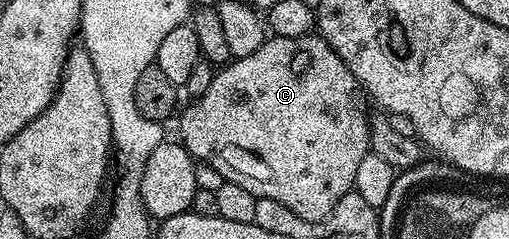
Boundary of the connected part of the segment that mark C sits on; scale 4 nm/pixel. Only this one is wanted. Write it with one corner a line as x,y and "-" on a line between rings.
318,34
302,36
301,38
281,38
271,36
264,40
263,45
253,54
232,59
231,63
220,67
212,75
209,82
209,90
205,90
200,96
194,97
191,105
180,111
179,116
179,136
178,143
190,156
195,157
196,161
217,170
225,179
226,183
242,186
249,190
257,198
273,198
273,202
281,202
281,206
289,206
293,214
297,214
306,220
320,220
325,218
337,206
337,202
346,192
352,191
355,187
357,170
361,166
361,158
365,158
371,151
371,129
372,121
367,121
367,108
363,105
363,100
359,97
361,85
352,74
349,66
337,53
331,49
329,42

